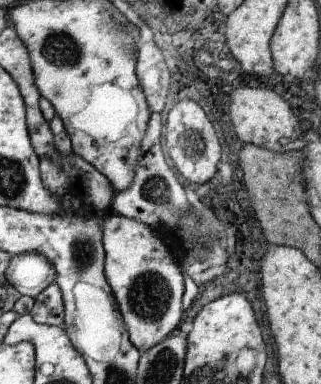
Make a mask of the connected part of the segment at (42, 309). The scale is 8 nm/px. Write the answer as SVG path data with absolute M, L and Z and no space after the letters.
M56 281L35 297L34 307L29 313L40 324L64 326L65 305Z

